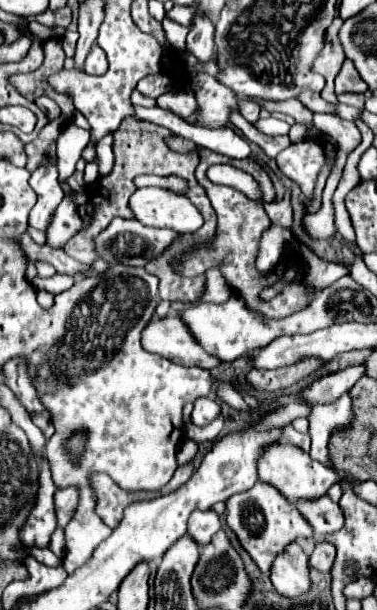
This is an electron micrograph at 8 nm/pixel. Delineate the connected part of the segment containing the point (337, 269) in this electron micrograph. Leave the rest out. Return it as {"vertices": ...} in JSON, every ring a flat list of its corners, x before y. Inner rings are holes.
{"vertices":[[315,254,305,256,305,268,307,268,305,280,307,280,311,290,321,290,323,286,329,286,335,280,339,280,341,276,349,274,349,266,321,260]]}

